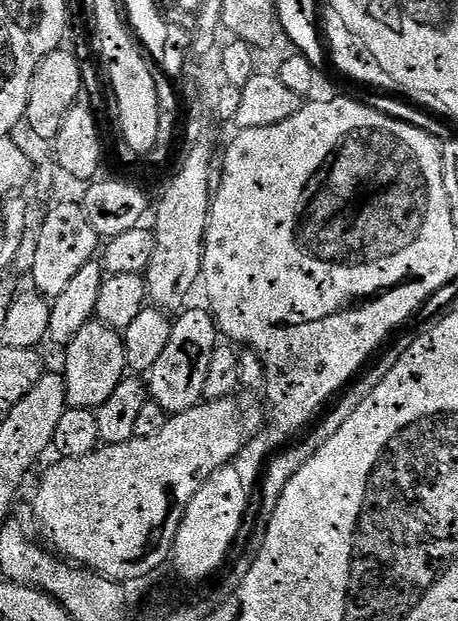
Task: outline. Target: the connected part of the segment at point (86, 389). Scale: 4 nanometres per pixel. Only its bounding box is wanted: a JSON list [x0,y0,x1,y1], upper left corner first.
[65,320,127,410]

